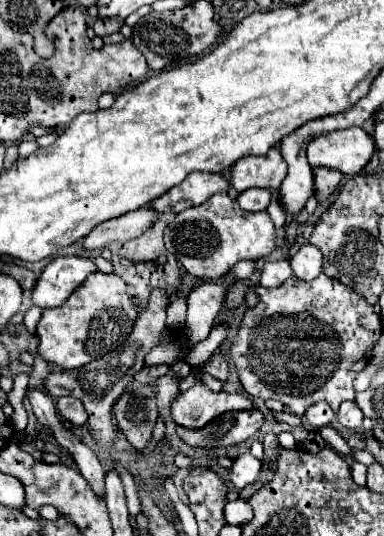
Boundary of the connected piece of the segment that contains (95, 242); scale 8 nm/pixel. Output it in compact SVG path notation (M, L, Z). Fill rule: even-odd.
M143 207L143 209L135 209L131 213L125 213L123 217L105 221L103 225L97 225L81 243L83 249L87 251L95 251L95 249L103 249L113 241L129 241L133 237L139 237L141 233L145 233L153 221L155 221L157 213Z

